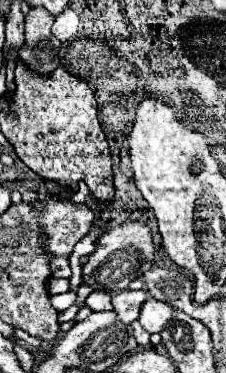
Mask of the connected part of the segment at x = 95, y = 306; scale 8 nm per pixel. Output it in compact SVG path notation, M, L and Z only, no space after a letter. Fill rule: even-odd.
M94 290L94 292L86 298L86 306L88 306L92 312L112 310L112 304L110 304L110 294L108 294L108 292L104 292L104 290Z

